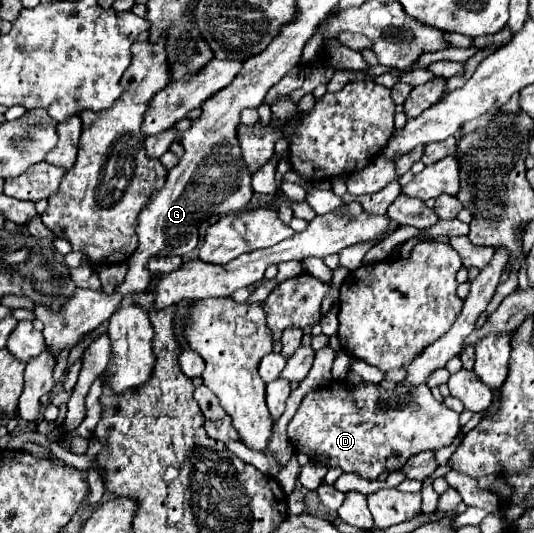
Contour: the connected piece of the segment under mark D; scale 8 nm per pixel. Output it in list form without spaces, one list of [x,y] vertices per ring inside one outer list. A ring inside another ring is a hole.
[[[331,382],[309,392],[287,424],[291,446],[311,454],[319,464],[339,466],[343,472],[377,480],[385,468],[397,472],[411,456],[449,446],[459,434],[459,414],[437,402],[425,384],[415,390],[395,388],[391,392],[375,384],[345,384],[343,388],[341,394],[341,382]]]

